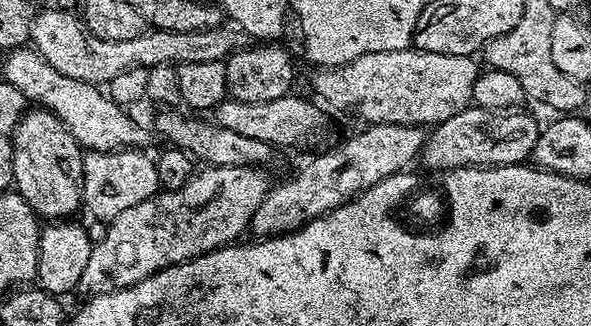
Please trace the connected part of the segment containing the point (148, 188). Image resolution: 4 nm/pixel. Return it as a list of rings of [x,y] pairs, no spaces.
[[[123,149],[87,150],[83,154],[82,202],[85,210],[90,210],[92,218],[99,219],[102,225],[109,225],[113,219],[120,217],[120,213],[124,213],[124,209],[132,209],[132,205],[140,205],[140,201],[148,201],[148,197],[158,194],[160,184],[155,160],[146,153],[142,149]]]

